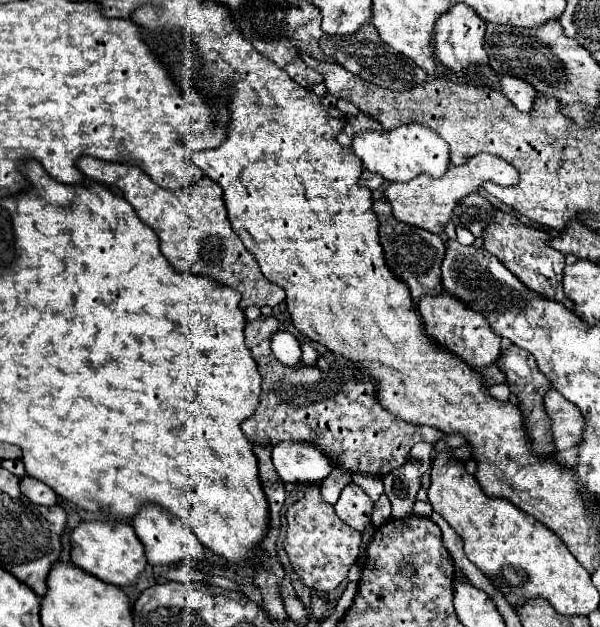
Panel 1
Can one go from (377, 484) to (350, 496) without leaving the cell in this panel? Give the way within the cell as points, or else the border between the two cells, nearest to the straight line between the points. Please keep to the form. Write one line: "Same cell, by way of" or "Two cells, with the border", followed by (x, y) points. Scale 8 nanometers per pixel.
Two cells, with the border (352, 480), (357, 485), (361, 486), (361, 489), (363, 489), (363, 491), (365, 491), (365, 493), (369, 495), (369, 497), (373, 500), (374, 504)

